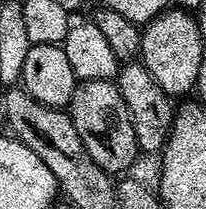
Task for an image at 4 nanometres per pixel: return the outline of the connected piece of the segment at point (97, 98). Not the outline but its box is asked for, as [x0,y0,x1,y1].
[66,81,138,176]

